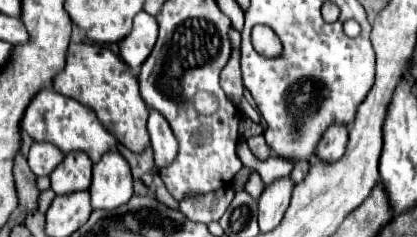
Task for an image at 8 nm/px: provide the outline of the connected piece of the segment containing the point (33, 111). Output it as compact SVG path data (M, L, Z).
M41 90L35 94L35 98L29 102L29 106L21 118L21 128L35 142L51 142L63 154L85 152L93 164L99 162L99 158L103 154L117 148L117 140L101 126L101 122L95 118L95 114L87 106L79 104L73 98L61 96L55 90Z

